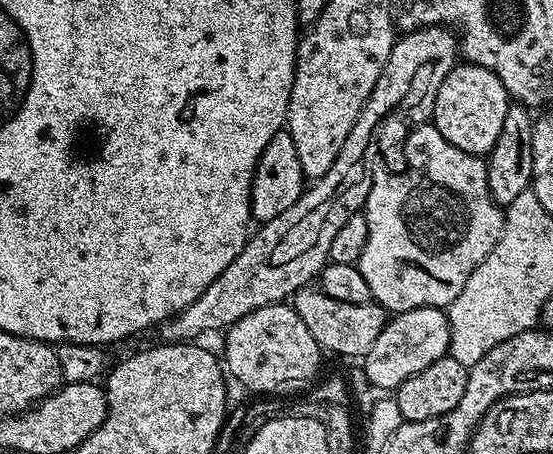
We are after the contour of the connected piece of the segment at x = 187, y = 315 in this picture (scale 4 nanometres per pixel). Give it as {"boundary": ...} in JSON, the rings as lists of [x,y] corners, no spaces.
{"boundary":[[[449,27],[417,28],[414,32],[399,35],[392,46],[392,54],[388,54],[388,62],[384,62],[384,70],[380,70],[380,78],[376,78],[376,86],[368,102],[356,118],[356,126],[352,126],[348,138],[344,138],[344,146],[340,146],[340,154],[336,154],[336,162],[332,162],[328,174],[313,181],[303,191],[301,198],[292,206],[288,206],[288,210],[284,210],[284,214],[265,221],[259,227],[262,229],[259,232],[257,229],[247,239],[246,245],[240,250],[240,254],[236,254],[236,258],[227,266],[224,274],[220,274],[220,278],[216,278],[216,282],[212,282],[212,286],[208,286],[208,290],[204,290],[204,294],[200,294],[200,298],[192,302],[192,306],[188,306],[161,325],[161,339],[166,342],[190,342],[202,330],[227,330],[245,315],[269,304],[289,301],[294,293],[307,287],[313,281],[310,279],[313,276],[315,279],[326,267],[332,250],[332,238],[336,238],[340,226],[344,226],[344,222],[348,222],[352,214],[365,209],[368,190],[372,190],[376,177],[374,167],[378,164],[378,135],[382,132],[382,123],[385,122],[386,115],[389,112],[398,112],[400,119],[411,120],[411,125],[414,126],[427,123],[434,115],[436,90],[440,90],[440,82],[444,82],[459,56],[459,37]]]}

